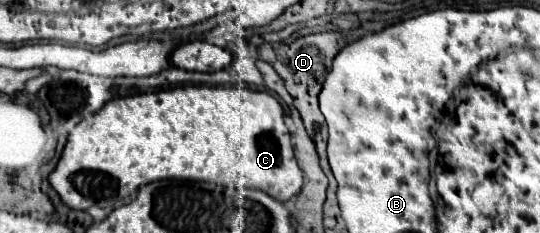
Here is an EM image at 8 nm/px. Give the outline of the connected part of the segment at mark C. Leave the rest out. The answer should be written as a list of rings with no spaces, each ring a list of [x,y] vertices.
[[[185,85],[185,87],[175,87],[175,89],[167,89],[167,91],[157,91],[157,93],[143,93],[143,95],[133,95],[133,97],[123,97],[123,99],[113,99],[109,101],[103,111],[97,111],[95,115],[85,117],[71,133],[67,139],[67,145],[63,149],[61,161],[57,165],[57,169],[49,175],[49,183],[53,185],[53,189],[61,195],[63,203],[69,205],[71,209],[89,209],[93,205],[97,207],[117,207],[119,201],[131,197],[141,185],[147,185],[155,179],[175,179],[180,181],[204,181],[213,183],[213,185],[221,185],[229,191],[234,191],[234,185],[237,189],[259,189],[259,191],[267,191],[267,195],[271,195],[277,201],[287,201],[293,195],[297,195],[301,191],[301,183],[303,183],[303,175],[301,169],[295,161],[293,155],[293,145],[291,145],[291,135],[285,127],[283,121],[285,113],[281,103],[269,95],[267,91],[251,91],[247,87],[241,85],[225,85],[225,87],[209,87],[209,85]]]

